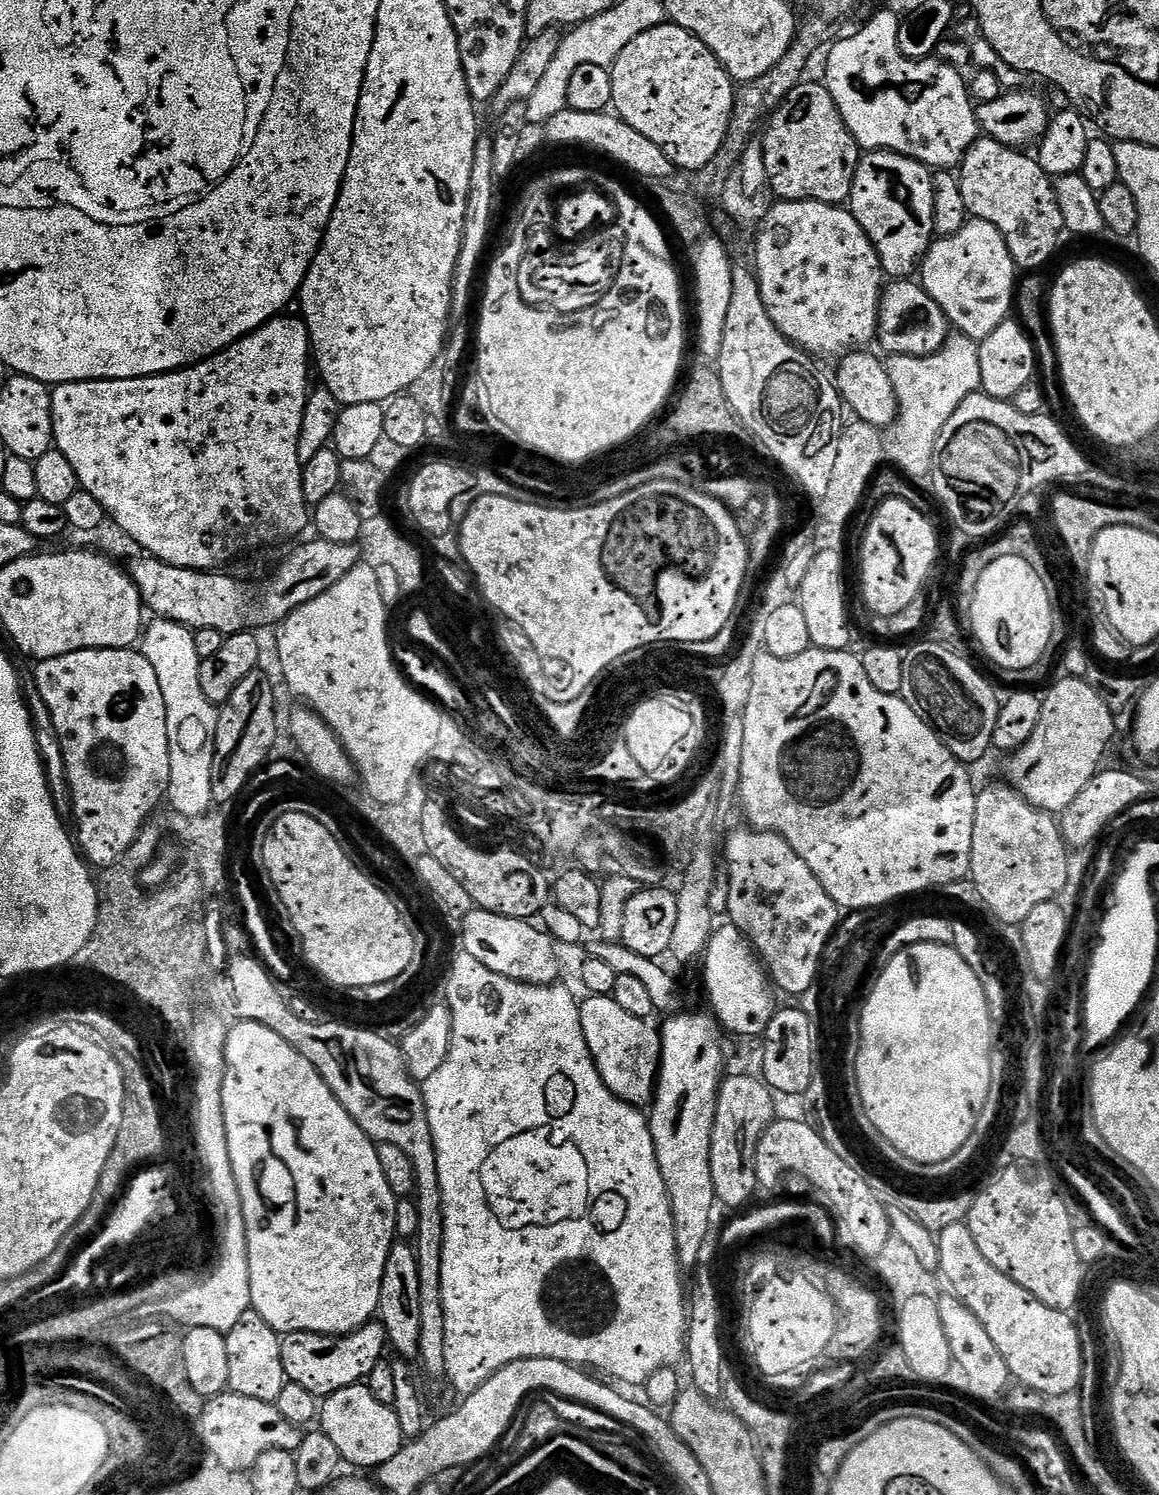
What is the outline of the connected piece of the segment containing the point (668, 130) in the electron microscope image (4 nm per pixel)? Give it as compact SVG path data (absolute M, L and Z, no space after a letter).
M665 22L658 25L654 30L646 30L646 34L638 34L638 38L634 38L634 42L630 42L630 46L626 46L626 50L622 50L622 54L618 54L618 58L613 62L610 71L612 74L611 107L614 109L615 115L626 121L630 126L634 126L634 130L638 130L638 134L650 138L650 142L654 142L654 146L658 146L658 150L662 150L662 154L666 154L666 158L670 158L670 162L675 164L677 169L684 171L685 168L688 174L695 174L700 169L705 168L718 154L718 150L726 138L726 130L730 126L737 89L734 87L732 77L722 66L722 62L718 62L718 58L698 37L690 34L684 28L679 28L677 24Z

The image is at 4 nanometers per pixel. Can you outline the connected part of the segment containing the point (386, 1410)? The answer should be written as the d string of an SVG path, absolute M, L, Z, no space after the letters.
M364 1382L346 1386L346 1390L338 1390L323 1397L318 1404L318 1428L326 1434L326 1438L330 1438L330 1442L334 1442L341 1461L345 1465L353 1464L356 1468L380 1468L390 1462L390 1458L394 1458L394 1454L398 1454L406 1443L402 1426L398 1426L398 1414L392 1409L392 1405L378 1402L378 1398L374 1398L374 1394Z

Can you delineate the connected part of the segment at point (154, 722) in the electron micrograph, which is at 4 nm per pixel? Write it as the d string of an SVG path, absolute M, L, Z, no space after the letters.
M132 648L78 650L70 654L62 654L58 658L39 661L35 665L34 671L38 690L41 691L42 699L46 702L47 709L50 710L50 717L54 720L54 727L61 740L62 758L65 760L65 774L68 778L75 816L74 828L80 831L80 836L78 835L79 851L86 857L89 865L113 864L138 838L140 827L147 821L147 816L155 813L161 807L170 782L170 742L166 730L166 698L162 698L162 686L158 686L158 674L154 674L154 666L150 666L150 662L146 662L143 651Z

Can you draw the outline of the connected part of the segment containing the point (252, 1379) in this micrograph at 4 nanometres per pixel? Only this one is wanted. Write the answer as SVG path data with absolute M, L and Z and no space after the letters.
M254 1310L242 1314L238 1322L226 1333L226 1362L230 1364L227 1391L237 1392L246 1398L258 1398L267 1404L273 1403L286 1383L282 1366L281 1333L275 1332Z

